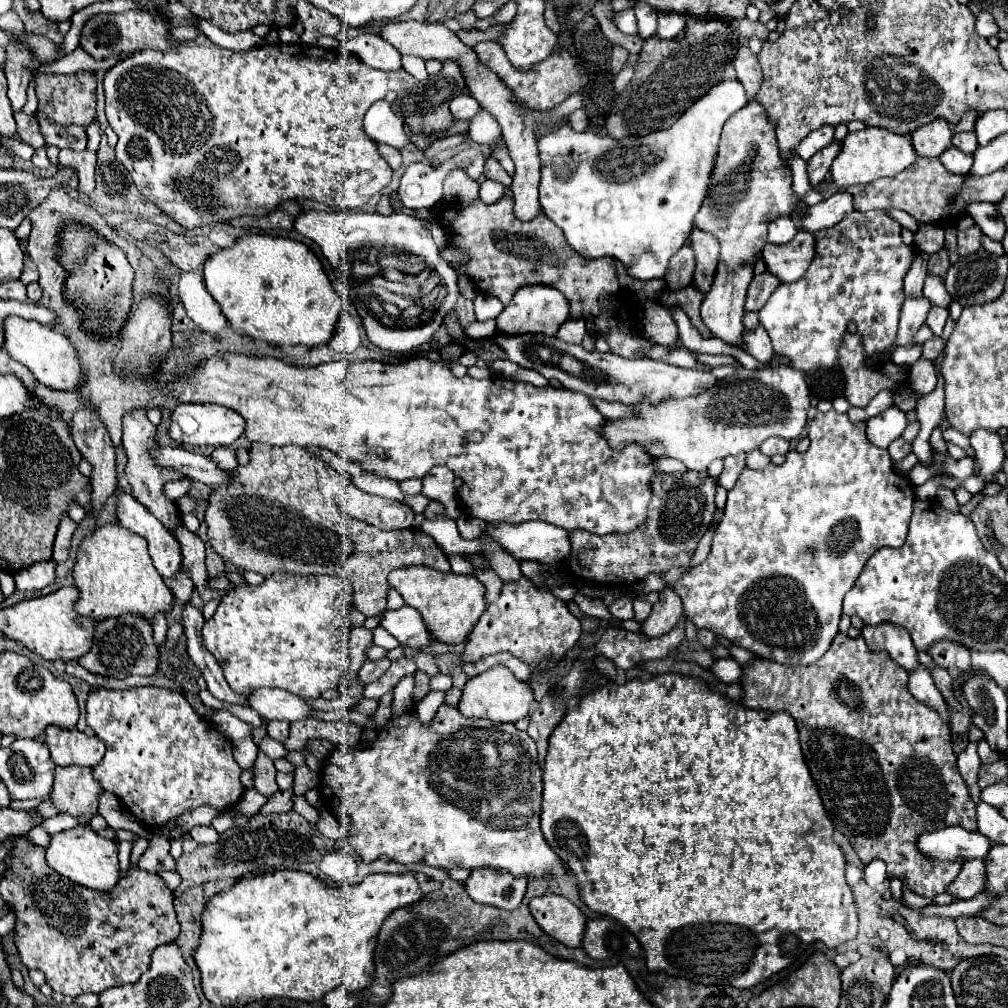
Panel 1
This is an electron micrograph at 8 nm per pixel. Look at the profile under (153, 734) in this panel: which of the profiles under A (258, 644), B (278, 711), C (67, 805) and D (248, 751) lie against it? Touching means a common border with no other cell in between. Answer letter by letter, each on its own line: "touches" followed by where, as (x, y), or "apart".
A: apart
B: apart
C: touches (97, 780)
D: touches (235, 758)

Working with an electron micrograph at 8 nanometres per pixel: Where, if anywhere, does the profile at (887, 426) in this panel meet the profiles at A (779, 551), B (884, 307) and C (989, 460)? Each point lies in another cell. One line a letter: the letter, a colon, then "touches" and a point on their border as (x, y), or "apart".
A: touches (871, 441)
B: apart
C: apart

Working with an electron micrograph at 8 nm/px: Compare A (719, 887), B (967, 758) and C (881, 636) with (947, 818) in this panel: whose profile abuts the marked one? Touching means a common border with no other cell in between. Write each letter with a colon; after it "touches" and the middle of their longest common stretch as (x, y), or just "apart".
A: touches (802, 752)
B: touches (964, 781)
C: touches (885, 651)

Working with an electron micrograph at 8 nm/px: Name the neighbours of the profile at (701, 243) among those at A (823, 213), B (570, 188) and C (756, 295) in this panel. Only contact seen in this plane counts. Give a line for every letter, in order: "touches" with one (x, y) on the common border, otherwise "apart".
A: apart
B: touches (689, 234)
C: apart

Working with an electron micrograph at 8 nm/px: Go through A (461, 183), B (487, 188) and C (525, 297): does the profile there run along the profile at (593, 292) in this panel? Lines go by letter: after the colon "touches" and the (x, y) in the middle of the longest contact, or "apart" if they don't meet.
A: touches (462, 204)
B: touches (490, 203)
C: touches (547, 285)

